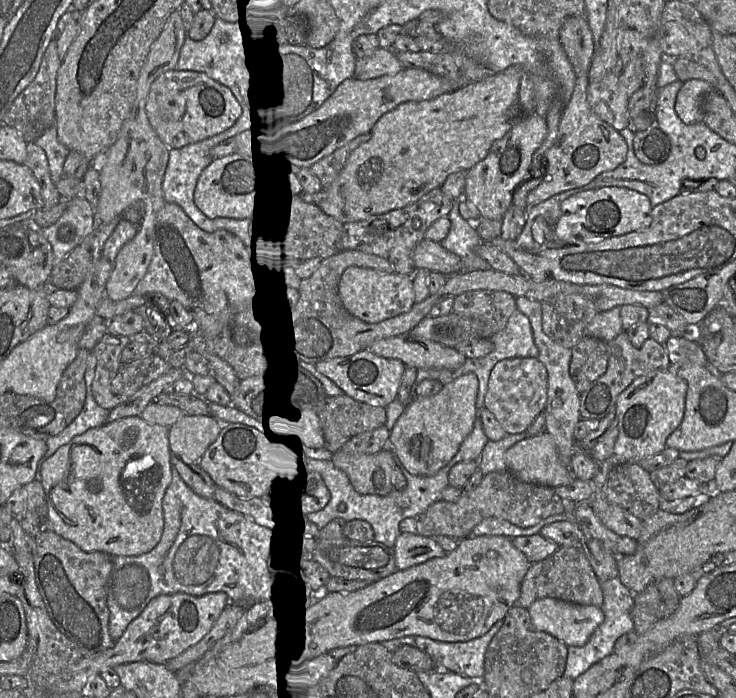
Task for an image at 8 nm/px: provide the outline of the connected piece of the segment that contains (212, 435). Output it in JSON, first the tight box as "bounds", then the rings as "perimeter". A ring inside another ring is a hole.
{"bounds":[169,416,222,465],"perimeter":[[[182,416],[169,428],[170,451],[187,464],[199,465],[221,429],[222,423],[212,416]]]}

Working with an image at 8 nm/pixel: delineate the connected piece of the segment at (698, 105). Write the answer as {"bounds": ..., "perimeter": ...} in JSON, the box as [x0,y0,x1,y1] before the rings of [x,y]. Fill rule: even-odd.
{"bounds":[675,79,713,124],"perimeter":[[[691,79],[683,82],[676,101],[675,112],[685,124],[703,122],[702,101],[704,96],[713,91],[713,86],[703,80]]]}

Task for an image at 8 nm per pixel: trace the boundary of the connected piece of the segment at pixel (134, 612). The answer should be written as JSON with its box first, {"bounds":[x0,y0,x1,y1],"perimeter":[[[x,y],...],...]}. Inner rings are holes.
{"bounds":[106,466,286,642],"perimeter":[[[173,466],[172,480],[165,492],[162,506],[164,528],[159,543],[148,553],[139,556],[112,557],[113,567],[107,580],[106,592],[110,613],[109,634],[114,642],[119,640],[148,603],[159,595],[185,593],[199,597],[223,592],[229,597],[230,603],[246,609],[261,601],[282,598],[282,591],[270,581],[268,565],[275,548],[286,537],[284,533],[265,531],[250,518],[226,509],[214,498],[203,498],[195,494]]]}

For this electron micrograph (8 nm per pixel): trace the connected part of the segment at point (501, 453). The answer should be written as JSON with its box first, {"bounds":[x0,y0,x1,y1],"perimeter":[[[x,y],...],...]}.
{"bounds":[476,431,530,475],"perimeter":[[[528,431],[519,434],[507,434],[498,441],[489,440],[483,448],[480,457],[476,460],[483,475],[491,472],[507,471],[505,453],[515,443],[530,437]]]}

